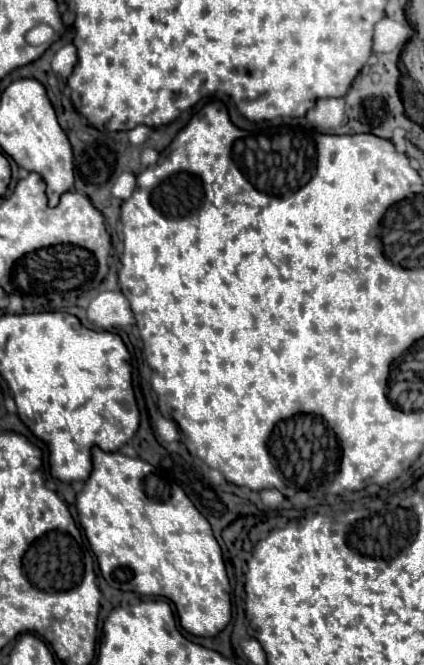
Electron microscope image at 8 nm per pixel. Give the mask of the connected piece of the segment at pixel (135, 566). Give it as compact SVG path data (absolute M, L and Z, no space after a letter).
M92 448L94 470L86 480L82 492L76 496L80 526L98 556L102 576L112 588L130 590L146 596L164 596L174 602L180 626L194 636L216 636L232 618L230 582L208 520L198 512L186 492L172 480L166 480L154 466L140 458L128 458L114 452Z

